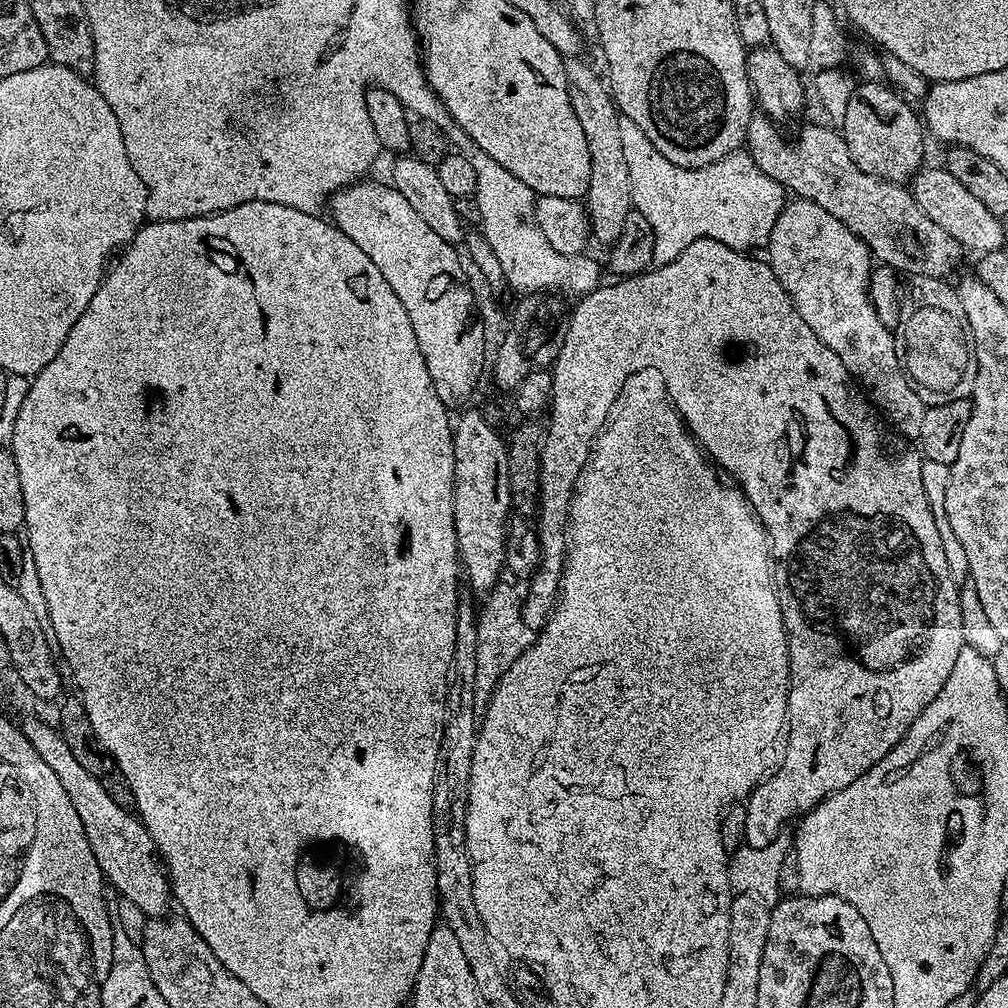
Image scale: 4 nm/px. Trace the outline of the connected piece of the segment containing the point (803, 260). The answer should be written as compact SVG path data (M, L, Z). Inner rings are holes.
M792 198L778 214L778 222L774 222L774 230L766 245L767 252L766 263L774 270L782 290L786 290L798 314L802 314L802 322L806 322L806 326L810 326L810 330L814 330L814 334L818 334L818 338L822 338L822 342L842 358L842 366L846 366L869 401L882 413L883 419L899 435L912 442L919 441L926 400L908 379L908 373L900 363L900 354L891 348L897 341L893 329L882 324L871 304L868 283L871 282L874 257L867 246L846 225L838 222L834 214L826 214L826 210L813 200Z

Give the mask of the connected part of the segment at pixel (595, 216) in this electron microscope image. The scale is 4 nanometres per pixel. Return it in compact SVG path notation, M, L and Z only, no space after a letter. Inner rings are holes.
M565 59L564 73L568 79L570 106L574 106L574 114L578 114L578 123L582 126L582 134L586 134L586 146L590 150L590 186L586 197L588 226L595 236L609 242L612 236L622 234L624 223L633 209L630 170L626 170L626 158L622 158L622 141L618 131L621 113L616 101L602 76L581 60Z

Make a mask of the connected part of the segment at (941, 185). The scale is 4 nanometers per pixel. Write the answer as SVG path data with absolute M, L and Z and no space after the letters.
M942 166L928 167L921 167L910 181L911 194L918 206L926 210L926 218L938 222L938 226L942 226L942 230L946 230L946 234L950 234L950 238L954 238L961 249L968 251L969 248L975 254L983 254L1005 247L1006 227L1001 217L990 214L990 210L986 210L986 206L982 206L982 202L978 202L978 198L974 198L974 194L970 194L970 190L966 190L958 178L954 178L954 174Z

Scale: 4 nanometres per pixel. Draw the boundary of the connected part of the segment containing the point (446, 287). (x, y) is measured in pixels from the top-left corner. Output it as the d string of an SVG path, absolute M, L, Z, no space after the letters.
M364 178L349 184L330 197L331 223L342 230L350 242L359 246L366 258L378 266L378 270L382 270L382 278L386 278L386 282L390 282L390 290L398 294L398 302L402 302L406 314L410 314L410 326L414 326L414 338L418 338L418 350L422 350L422 358L426 358L426 370L430 370L434 390L438 390L438 398L442 398L448 406L452 400L464 400L464 396L468 396L468 388L472 380L476 380L476 368L480 364L480 327L472 317L470 296L474 288L464 281L465 261L450 242L438 238L438 234L426 226L426 218L419 216L418 210L402 198L397 188L391 183L379 184L372 179Z

